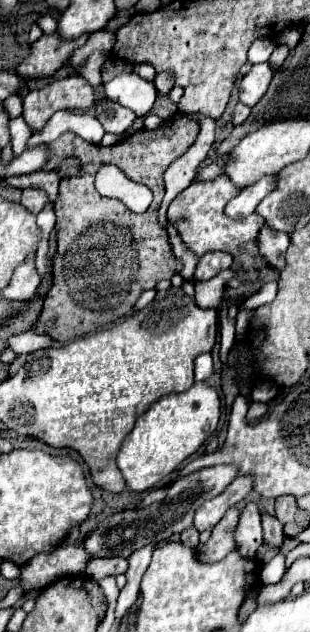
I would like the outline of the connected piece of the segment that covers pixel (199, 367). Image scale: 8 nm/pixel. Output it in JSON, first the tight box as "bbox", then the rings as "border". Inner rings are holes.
{"bbox":[194,354,212,380],"border":[[[200,354],[194,364],[194,376],[196,376],[196,380],[206,380],[210,374],[212,374],[212,356]]]}

